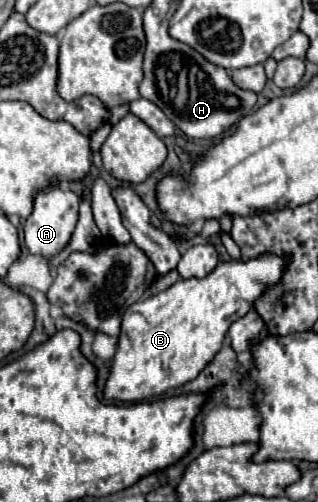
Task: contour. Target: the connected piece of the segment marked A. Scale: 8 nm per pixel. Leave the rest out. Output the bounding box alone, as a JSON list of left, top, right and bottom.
[24,185,78,257]

